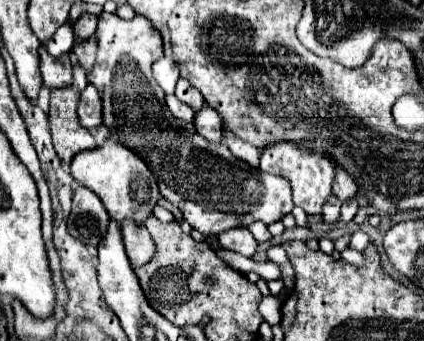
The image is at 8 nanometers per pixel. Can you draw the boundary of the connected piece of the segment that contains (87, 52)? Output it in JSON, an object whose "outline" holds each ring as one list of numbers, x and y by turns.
{"outline":[[92,35,92,37,88,37,86,41,76,39,76,41,74,41,74,47,72,47,72,53,78,57,80,65,88,71,88,69,92,67,92,63,94,63,96,49,98,49,98,41,96,41,96,37]]}

